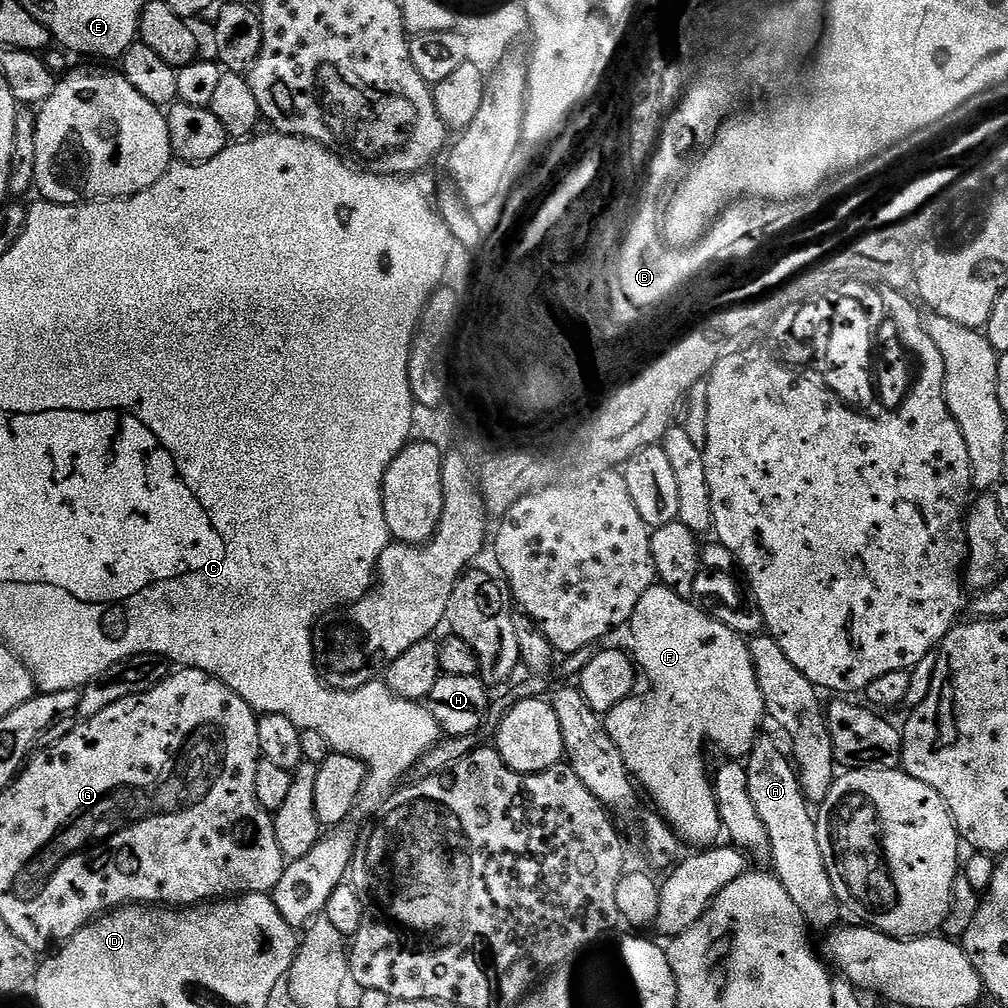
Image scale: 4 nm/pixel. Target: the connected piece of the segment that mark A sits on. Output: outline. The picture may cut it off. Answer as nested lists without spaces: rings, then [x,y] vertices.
[[[767,735],[757,737],[749,752],[745,768],[750,798],[771,840],[772,868],[813,930],[835,929],[844,914],[833,892],[829,871],[818,845],[815,815],[801,790],[799,773],[793,761]]]

